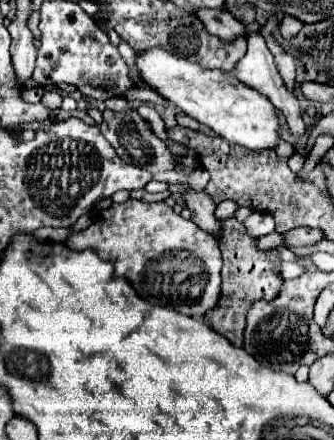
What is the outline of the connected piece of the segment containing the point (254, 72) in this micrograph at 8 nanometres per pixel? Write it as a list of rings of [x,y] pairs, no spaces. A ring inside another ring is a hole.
[[[249,30],[247,40],[249,40],[247,54],[245,54],[245,56],[237,62],[237,66],[233,68],[235,78],[239,78],[239,82],[251,86],[253,90],[259,90],[259,94],[263,94],[265,98],[269,98],[271,104],[273,104],[277,110],[281,110],[283,116],[287,118],[287,126],[289,126],[289,132],[291,132],[293,140],[299,142],[299,138],[305,136],[305,132],[307,132],[307,124],[305,124],[305,120],[303,120],[303,110],[301,110],[299,102],[295,100],[295,96],[293,96],[291,92],[285,90],[283,80],[281,80],[281,74],[279,74],[279,70],[277,70],[277,66],[275,66],[275,62],[273,62],[273,54],[269,52],[269,48],[267,48],[265,38],[261,36],[261,32],[259,32],[259,30]]]

